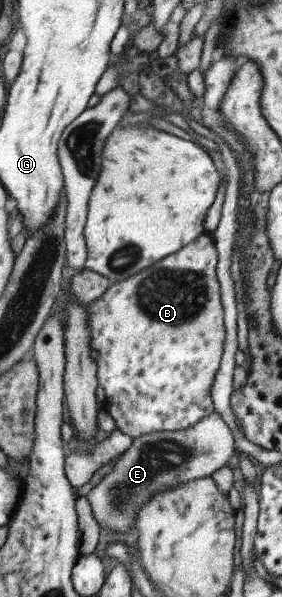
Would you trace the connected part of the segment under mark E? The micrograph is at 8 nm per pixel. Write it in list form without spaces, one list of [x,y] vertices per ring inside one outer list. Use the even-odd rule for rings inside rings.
[[[213,413],[177,431],[151,432],[135,437],[131,446],[118,459],[111,471],[106,473],[85,495],[93,520],[117,533],[133,529],[133,520],[141,504],[163,488],[177,486],[181,482],[210,476],[213,471],[226,465],[234,453],[233,435],[223,418]]]

